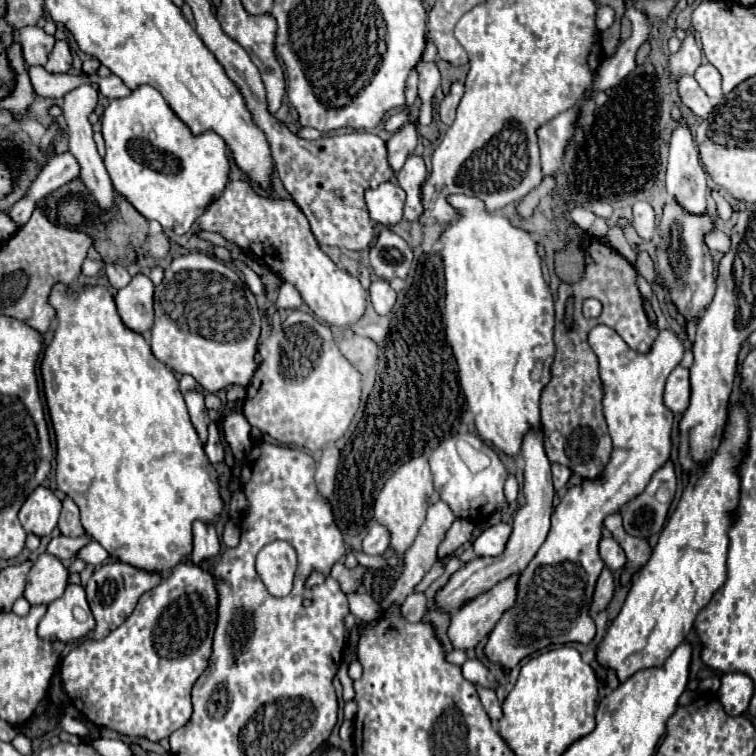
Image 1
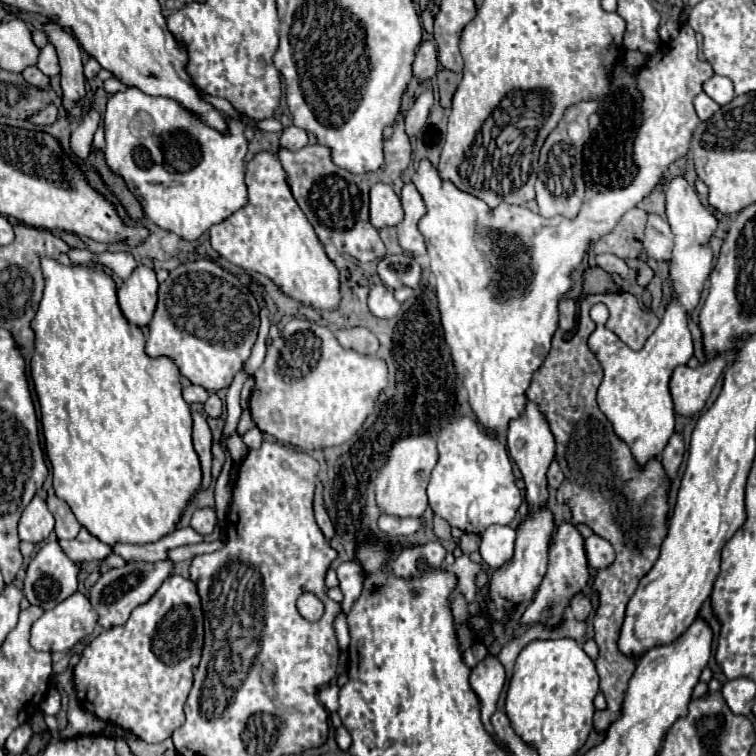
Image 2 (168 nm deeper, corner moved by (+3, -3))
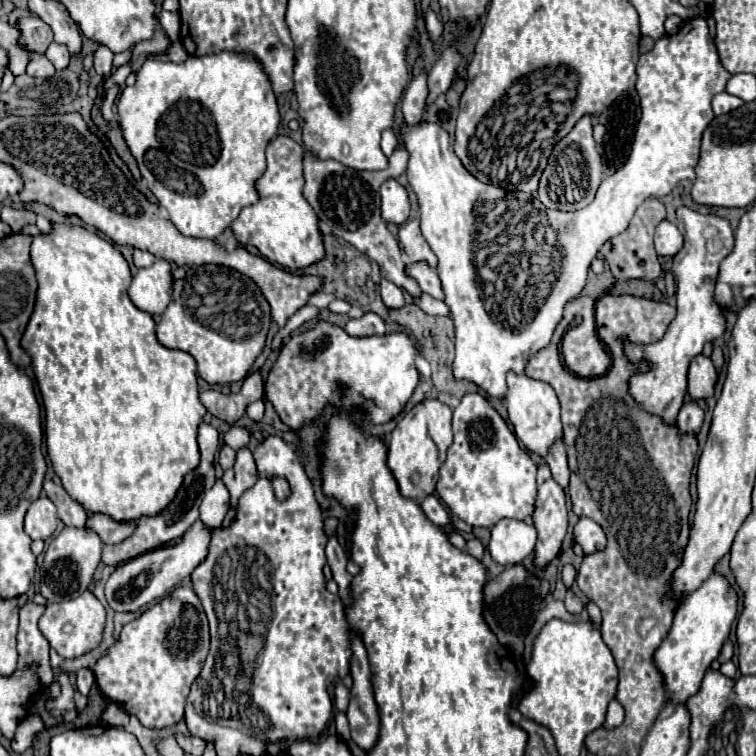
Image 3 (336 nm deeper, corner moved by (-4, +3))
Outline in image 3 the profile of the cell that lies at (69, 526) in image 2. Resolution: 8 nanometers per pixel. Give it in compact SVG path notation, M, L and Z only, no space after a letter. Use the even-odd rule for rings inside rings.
M46 479L44 481L44 493L48 495L48 499L58 507L58 517L64 521L64 525L70 525L70 527L82 527L88 519L84 507L74 501L66 489L58 483L54 483L52 479Z

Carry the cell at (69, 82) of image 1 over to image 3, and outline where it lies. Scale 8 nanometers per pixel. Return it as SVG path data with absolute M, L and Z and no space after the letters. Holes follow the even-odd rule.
M30 55L30 63L28 63L28 69L26 73L30 77L42 77L42 79L48 79L54 75L54 65L46 59L46 55Z

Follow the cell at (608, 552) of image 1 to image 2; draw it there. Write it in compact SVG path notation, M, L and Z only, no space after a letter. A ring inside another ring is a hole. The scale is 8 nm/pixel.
M591 535L585 539L585 553L589 567L593 569L605 569L615 561L615 549L609 541L601 539L599 535Z

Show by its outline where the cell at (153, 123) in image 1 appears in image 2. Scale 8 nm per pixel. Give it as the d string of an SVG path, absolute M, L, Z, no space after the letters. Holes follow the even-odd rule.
M129 87L123 93L115 93L107 101L107 111L103 115L105 123L105 161L111 171L119 173L129 187L129 191L141 201L143 211L161 229L179 235L185 241L199 239L211 225L221 223L231 213L247 203L245 183L243 183L243 157L247 151L247 139L243 135L243 123L229 119L229 133L221 135L215 129L203 125L193 113L185 111L179 103L171 99L151 97Z

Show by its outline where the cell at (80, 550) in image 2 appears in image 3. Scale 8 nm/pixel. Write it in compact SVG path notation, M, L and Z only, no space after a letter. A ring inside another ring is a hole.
M94 513L86 525L100 535L102 543L108 543L108 545L124 541L134 533L134 527L136 527L134 521L114 521L104 513Z

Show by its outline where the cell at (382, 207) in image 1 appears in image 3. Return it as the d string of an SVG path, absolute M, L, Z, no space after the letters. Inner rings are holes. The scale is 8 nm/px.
M388 179L380 187L382 195L382 217L386 223L396 223L402 225L410 217L410 199L408 191L396 181Z

